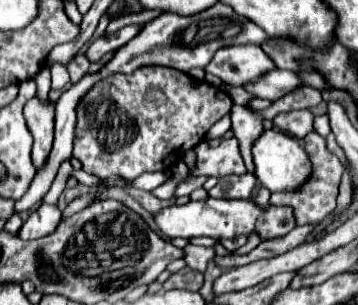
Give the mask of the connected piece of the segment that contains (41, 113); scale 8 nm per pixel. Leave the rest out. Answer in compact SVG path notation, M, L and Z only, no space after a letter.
M31 98L25 104L23 114L27 128L33 134L33 152L31 152L33 166L43 168L53 148L53 116L55 116L53 102L43 104L37 98Z

